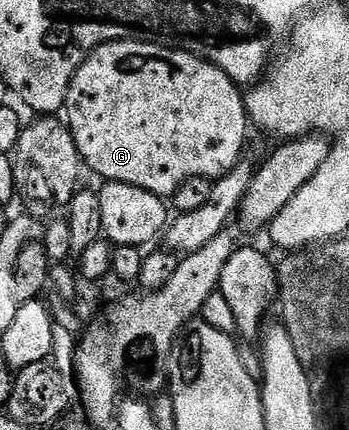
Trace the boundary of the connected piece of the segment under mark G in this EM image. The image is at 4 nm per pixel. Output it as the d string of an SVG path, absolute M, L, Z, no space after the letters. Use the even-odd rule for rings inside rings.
M122 40L120 42L104 42L97 46L85 59L75 72L75 76L69 85L67 100L63 111L67 119L67 125L74 136L74 142L78 146L78 152L82 163L89 166L108 182L122 182L125 185L133 185L135 188L145 189L149 193L157 194L162 199L168 199L179 186L192 178L218 179L224 174L229 174L242 161L241 153L245 150L245 137L251 131L251 123L248 114L245 113L245 99L236 82L232 82L213 62L207 62L196 54L190 54L188 50L170 48L159 42L142 42L140 40Z

